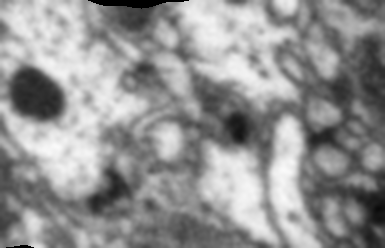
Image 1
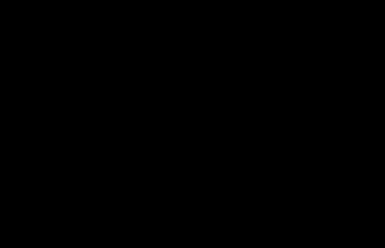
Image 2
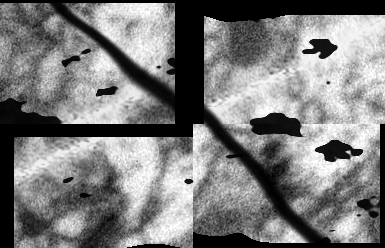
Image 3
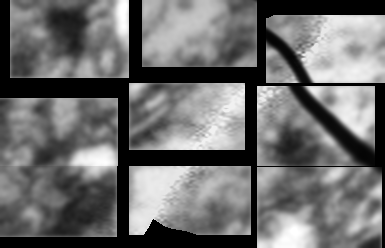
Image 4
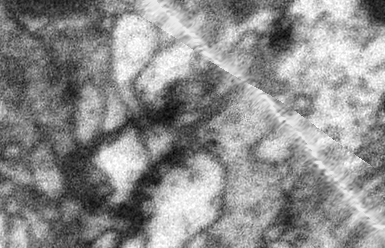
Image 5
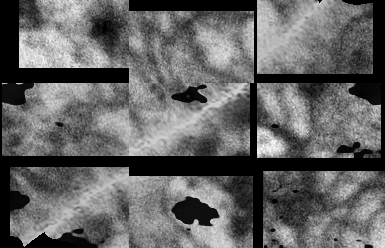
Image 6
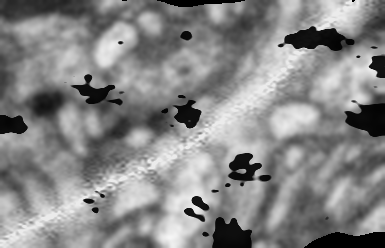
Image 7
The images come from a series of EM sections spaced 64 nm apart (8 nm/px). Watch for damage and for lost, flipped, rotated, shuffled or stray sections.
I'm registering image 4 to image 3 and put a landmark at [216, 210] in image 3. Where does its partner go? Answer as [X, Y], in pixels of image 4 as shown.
[208, 198]

